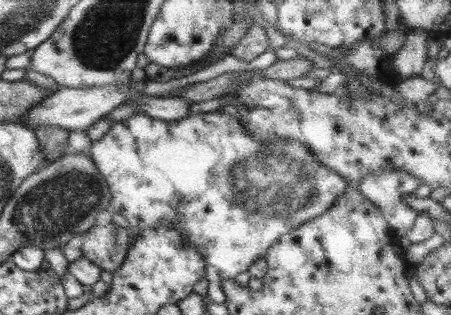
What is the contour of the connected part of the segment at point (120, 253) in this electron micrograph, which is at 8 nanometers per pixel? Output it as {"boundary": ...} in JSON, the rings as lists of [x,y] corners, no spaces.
{"boundary":[[[111,220],[87,230],[81,245],[83,256],[102,270],[114,273],[127,257],[130,236],[124,227]]]}

